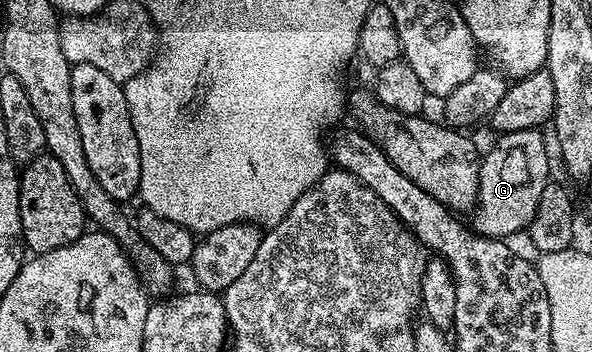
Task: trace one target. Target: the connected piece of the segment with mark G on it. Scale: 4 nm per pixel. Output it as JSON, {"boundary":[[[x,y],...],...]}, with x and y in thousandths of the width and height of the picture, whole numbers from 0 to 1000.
{"boundary":[[[907,364],[851,375],[840,389],[841,401],[828,420],[828,435],[811,455],[807,497],[807,577],[799,594],[797,648],[809,670],[829,676],[861,676],[867,659],[887,662],[894,651],[899,619],[905,608],[905,585],[912,585],[912,551],[919,551],[924,523],[931,520],[929,443],[922,435],[922,398]]]}

